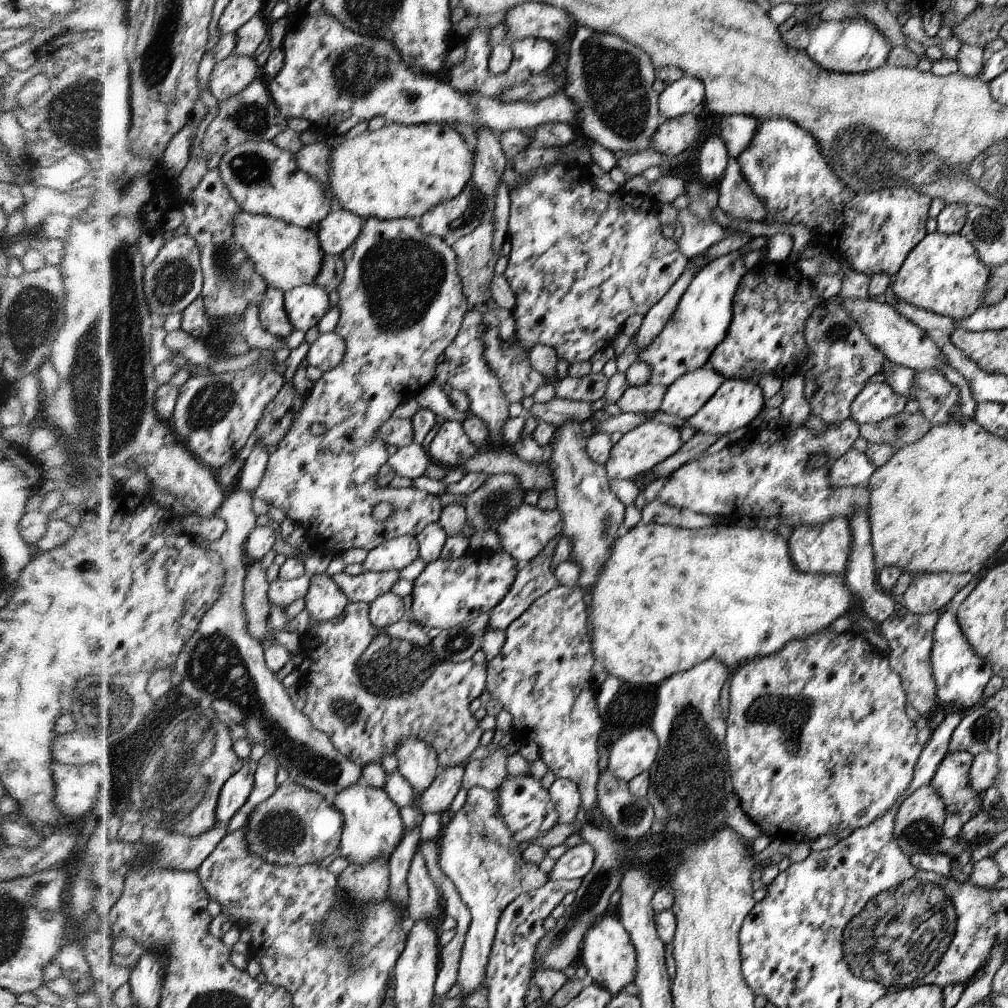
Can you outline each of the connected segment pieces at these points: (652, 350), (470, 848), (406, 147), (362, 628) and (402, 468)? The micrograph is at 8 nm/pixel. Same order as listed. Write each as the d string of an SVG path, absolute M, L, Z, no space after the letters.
M751 238L742 249L735 248L730 254L711 260L696 273L662 332L639 352L637 360L647 362L652 369L650 384L668 388L683 374L702 368L709 362L712 351L726 336L732 318L732 300L738 283L746 274L743 256L765 247L767 238Z
M483 786L470 788L463 808L443 827L438 840L440 868L452 880L471 914L457 972L462 1002L466 1002L470 993L485 984L487 964L503 910L520 894L539 889L549 881L549 874L540 870L538 865L522 860L520 850L516 850L518 843L500 816L498 800L497 790L488 790Z
M392 123L379 130L366 130L355 138L344 138L332 149L332 194L341 208L363 219L420 218L436 205L458 197L467 186L475 160L468 145L446 123Z
M349 602L344 614L337 616L334 620L319 621L312 616L311 627L306 636L302 636L300 640L301 648L296 653L296 656L313 660L309 670L301 672L300 682L308 682L306 684L308 702L303 711L311 718L314 726L322 732L328 733L328 736L335 742L336 748L341 750L348 757L348 760L355 762L359 767L362 768L370 763L378 763L380 765L384 754L394 753L397 747L403 741L406 741L408 737L414 737L435 747L438 752L440 770L446 767L466 765L466 762L470 760L475 750L480 746L479 740L480 736L482 736L482 734L478 734L478 732L481 732L480 721L477 721L474 718L474 714L472 714L472 702L476 702L476 698L480 698L480 695L484 694L484 690L488 690L487 664L480 664L480 662L474 662L472 659L464 662L441 661L440 655L436 654L433 647L435 638L432 638L432 630L428 626L422 626L420 622L412 621L412 618L408 618L408 621L400 619L388 629L376 628L369 619L369 603Z
M416 442L405 447L398 447L388 458L388 464L395 474L414 480L424 475L426 467L432 462L427 452Z

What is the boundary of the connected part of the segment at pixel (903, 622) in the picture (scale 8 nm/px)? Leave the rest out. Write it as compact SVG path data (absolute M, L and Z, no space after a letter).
M905 606L896 610L880 624L882 636L889 642L887 651L889 662L896 670L903 685L907 689L908 702L919 712L920 715L930 712L930 708L936 705L937 684L931 666L931 653L934 649L934 630L939 622L938 611L925 615L914 614Z

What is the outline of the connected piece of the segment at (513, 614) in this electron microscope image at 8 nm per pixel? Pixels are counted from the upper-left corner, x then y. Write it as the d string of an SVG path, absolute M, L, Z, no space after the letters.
M556 535L548 544L526 565L519 568L515 581L512 583L511 589L507 592L507 596L503 598L490 613L488 621L488 630L506 630L509 624L512 624L519 616L545 592L556 587L559 582L550 568L552 567L552 556L554 549L558 544L561 535Z

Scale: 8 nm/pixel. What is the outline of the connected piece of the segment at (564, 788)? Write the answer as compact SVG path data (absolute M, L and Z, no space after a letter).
M556 777L549 790L560 812L560 823L574 822L581 804L578 785L573 780Z

